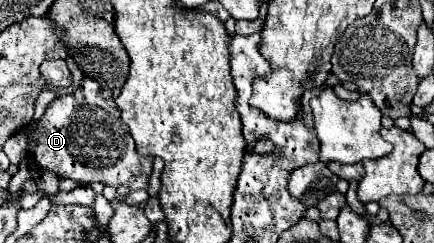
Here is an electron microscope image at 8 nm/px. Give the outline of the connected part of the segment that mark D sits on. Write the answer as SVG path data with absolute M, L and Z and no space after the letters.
M84 79L80 87L64 97L54 99L44 115L24 129L30 159L40 169L54 171L60 179L72 179L80 185L104 183L112 187L126 185L130 191L148 189L152 175L152 157L136 151L128 125L120 117L112 91L94 79Z

